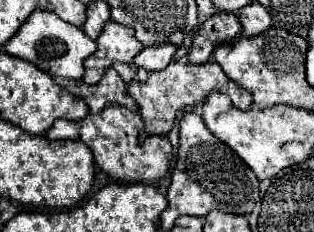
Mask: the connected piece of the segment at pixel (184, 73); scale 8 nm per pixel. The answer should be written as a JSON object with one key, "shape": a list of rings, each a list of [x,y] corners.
{"shape":[[[171,62],[165,70],[161,72],[151,72],[147,82],[131,82],[129,84],[129,94],[133,96],[133,100],[139,104],[139,112],[143,116],[145,128],[143,128],[143,136],[165,136],[175,122],[177,112],[183,106],[197,106],[203,104],[207,94],[211,90],[217,90],[221,94],[227,94],[233,104],[239,110],[247,110],[253,104],[253,96],[251,92],[247,92],[245,88],[237,86],[233,80],[229,80],[223,72],[223,68],[217,62],[207,62],[205,66],[193,66],[193,64],[181,64],[181,62]]]}

